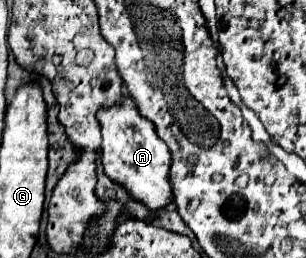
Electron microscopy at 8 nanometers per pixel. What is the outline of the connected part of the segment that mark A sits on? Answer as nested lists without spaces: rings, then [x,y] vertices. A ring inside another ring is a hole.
[[[126,95],[122,103],[102,109],[98,113],[98,121],[102,125],[104,173],[122,189],[126,189],[132,199],[144,203],[152,213],[170,205],[174,201],[174,189],[170,183],[170,149],[162,139],[158,139],[154,125],[138,115],[134,101]]]

